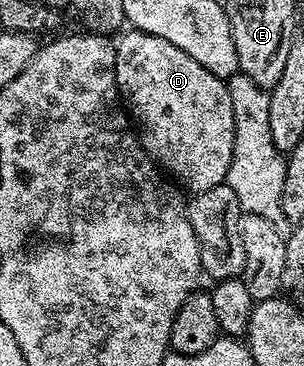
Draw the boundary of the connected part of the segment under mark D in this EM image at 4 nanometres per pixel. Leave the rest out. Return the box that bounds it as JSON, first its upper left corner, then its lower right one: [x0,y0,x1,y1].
[116,31,234,194]

